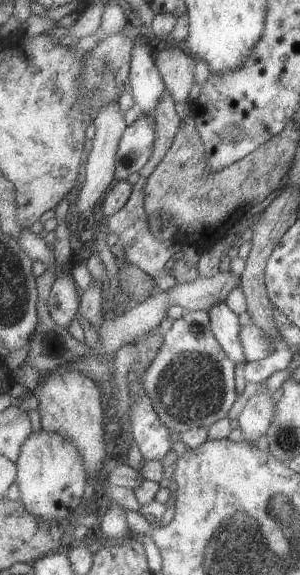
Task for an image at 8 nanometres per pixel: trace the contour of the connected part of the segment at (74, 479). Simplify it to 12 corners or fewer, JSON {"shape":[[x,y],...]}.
{"shape":[[42,428],[21,445],[20,499],[63,521],[90,483],[75,443]]}

